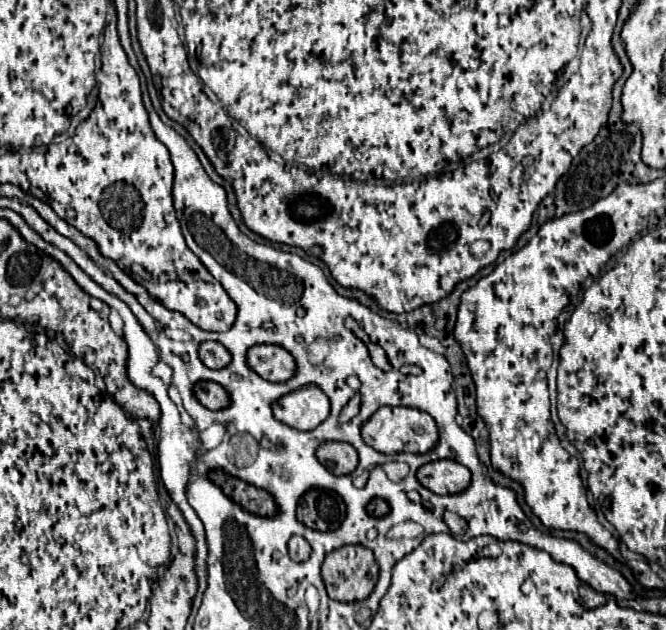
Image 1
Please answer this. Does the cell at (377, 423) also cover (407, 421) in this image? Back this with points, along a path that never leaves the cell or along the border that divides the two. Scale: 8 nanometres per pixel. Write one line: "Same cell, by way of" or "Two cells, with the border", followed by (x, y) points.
Same cell, by way of (377, 420)

